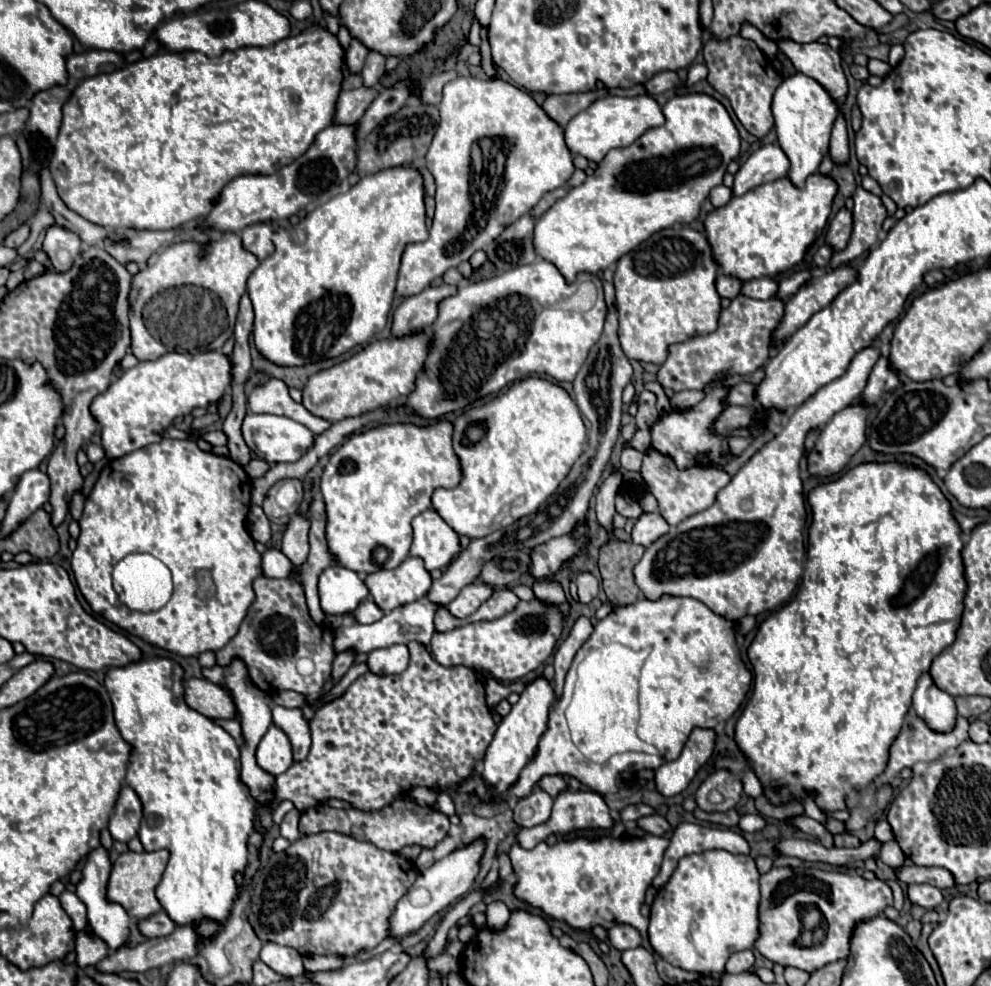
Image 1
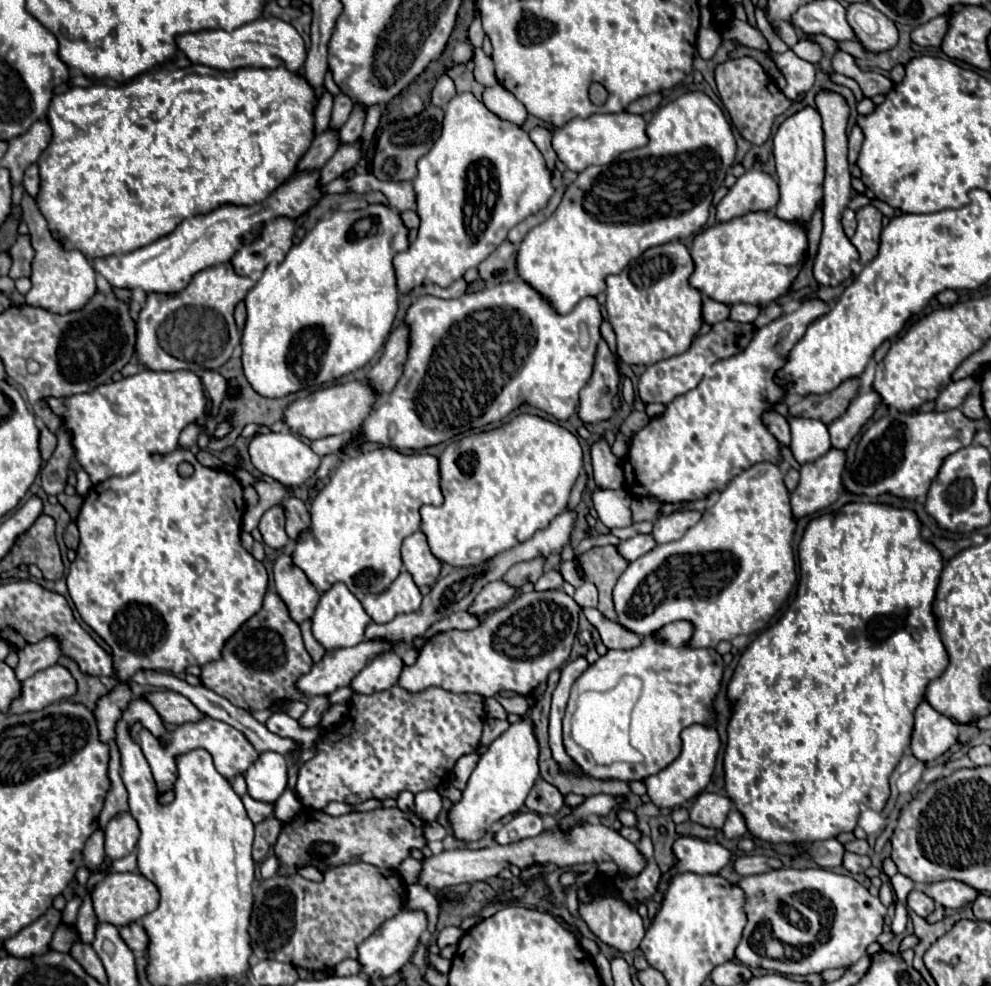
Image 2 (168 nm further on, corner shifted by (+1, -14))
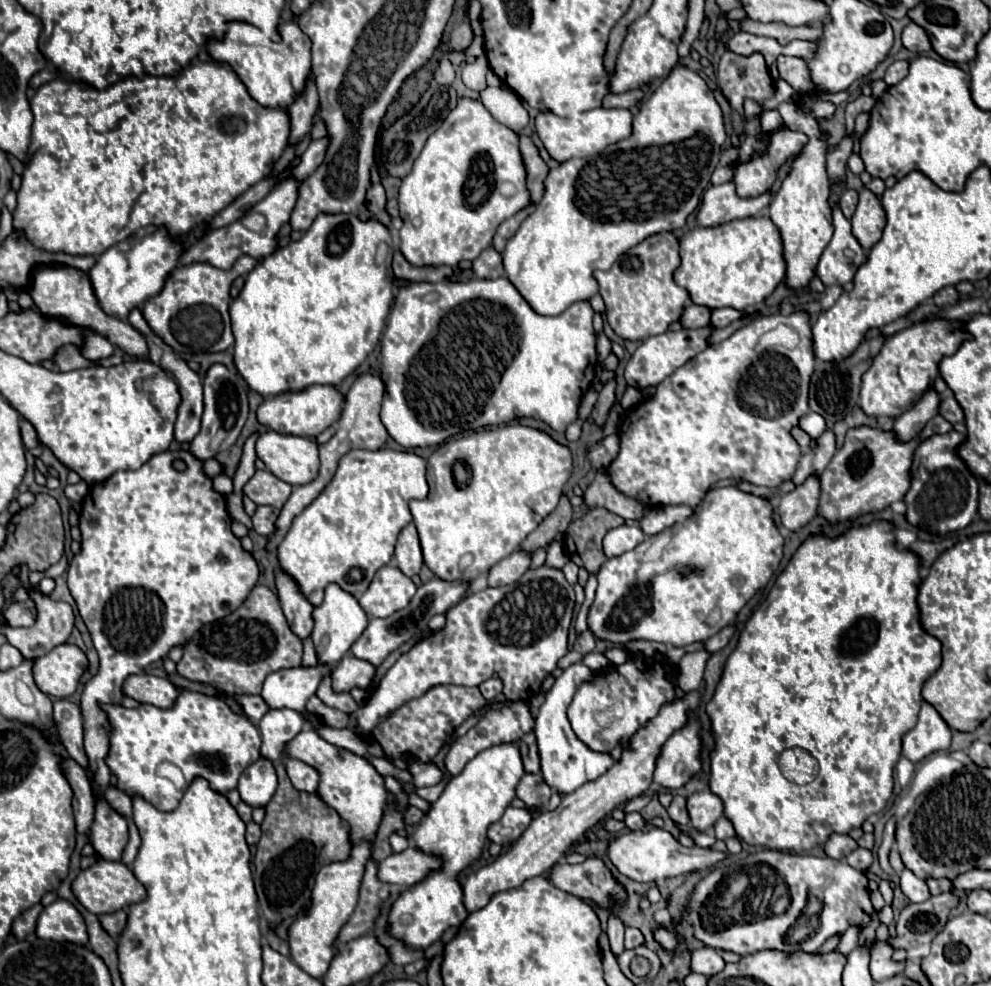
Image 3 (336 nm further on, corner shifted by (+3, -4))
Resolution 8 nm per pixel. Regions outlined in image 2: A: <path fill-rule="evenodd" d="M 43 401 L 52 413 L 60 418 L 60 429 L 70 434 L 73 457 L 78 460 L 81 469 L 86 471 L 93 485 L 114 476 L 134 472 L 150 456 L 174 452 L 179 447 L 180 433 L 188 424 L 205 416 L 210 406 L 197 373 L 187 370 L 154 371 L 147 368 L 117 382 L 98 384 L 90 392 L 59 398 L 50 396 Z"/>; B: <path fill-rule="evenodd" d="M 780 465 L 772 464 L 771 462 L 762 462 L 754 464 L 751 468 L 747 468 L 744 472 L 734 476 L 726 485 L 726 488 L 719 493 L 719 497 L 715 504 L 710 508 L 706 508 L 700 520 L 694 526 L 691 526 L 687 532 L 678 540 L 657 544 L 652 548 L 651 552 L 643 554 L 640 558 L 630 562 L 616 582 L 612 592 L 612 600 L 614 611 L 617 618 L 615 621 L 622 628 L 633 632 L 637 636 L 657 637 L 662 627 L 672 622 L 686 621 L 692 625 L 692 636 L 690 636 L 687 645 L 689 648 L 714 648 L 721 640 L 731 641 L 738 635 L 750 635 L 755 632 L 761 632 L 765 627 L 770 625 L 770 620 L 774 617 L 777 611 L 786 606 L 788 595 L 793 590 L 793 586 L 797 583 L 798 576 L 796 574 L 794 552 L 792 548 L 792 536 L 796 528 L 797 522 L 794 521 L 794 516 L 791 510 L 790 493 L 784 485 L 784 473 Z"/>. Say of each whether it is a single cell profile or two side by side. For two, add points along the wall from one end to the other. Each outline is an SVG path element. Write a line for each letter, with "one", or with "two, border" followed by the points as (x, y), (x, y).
A: one
B: one

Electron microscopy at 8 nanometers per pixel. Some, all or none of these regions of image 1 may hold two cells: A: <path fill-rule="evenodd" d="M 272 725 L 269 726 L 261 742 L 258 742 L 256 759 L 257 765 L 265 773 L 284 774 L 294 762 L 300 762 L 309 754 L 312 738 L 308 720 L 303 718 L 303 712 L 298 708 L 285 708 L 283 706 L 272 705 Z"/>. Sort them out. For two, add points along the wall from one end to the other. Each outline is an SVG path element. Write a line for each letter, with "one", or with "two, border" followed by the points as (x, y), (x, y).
A: two, border (272, 724), (277, 725), (290, 741), (292, 759), (294, 761)

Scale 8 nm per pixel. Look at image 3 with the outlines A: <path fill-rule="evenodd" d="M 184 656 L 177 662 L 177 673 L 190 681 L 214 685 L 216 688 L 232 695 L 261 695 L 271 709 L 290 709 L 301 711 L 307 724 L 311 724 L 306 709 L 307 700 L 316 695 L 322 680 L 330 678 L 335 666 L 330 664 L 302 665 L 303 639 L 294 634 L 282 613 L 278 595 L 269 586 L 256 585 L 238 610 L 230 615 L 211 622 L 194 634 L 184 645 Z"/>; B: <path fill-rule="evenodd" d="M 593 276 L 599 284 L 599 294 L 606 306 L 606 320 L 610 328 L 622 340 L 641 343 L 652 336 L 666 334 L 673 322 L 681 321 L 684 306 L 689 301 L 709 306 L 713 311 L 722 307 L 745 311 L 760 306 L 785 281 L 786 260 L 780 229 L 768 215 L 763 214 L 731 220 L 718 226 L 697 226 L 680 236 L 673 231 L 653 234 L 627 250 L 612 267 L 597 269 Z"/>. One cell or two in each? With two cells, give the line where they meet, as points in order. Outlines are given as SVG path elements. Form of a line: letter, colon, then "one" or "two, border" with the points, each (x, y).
A: two, border (301, 665), (277, 669), (271, 673), (262, 683), (261, 694)
B: two, border (680, 236), (678, 239), (680, 262), (673, 271), (673, 278), (687, 291), (691, 300)

